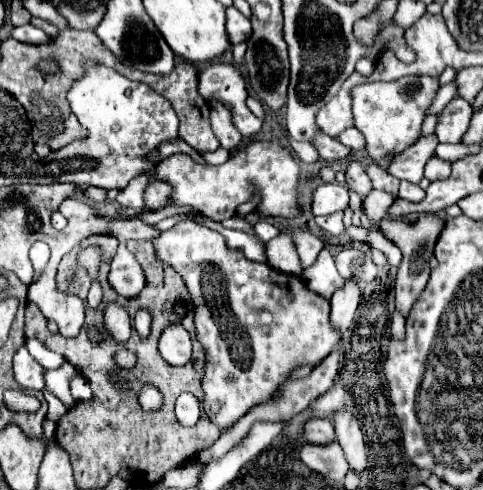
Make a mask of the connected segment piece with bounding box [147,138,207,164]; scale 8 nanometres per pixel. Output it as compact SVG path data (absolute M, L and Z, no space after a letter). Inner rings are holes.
M180 138L176 140L168 140L161 143L155 150L151 151L148 154L147 158L151 162L159 163L175 153L186 153L195 162L198 162L199 164L207 164L195 149L193 149Z

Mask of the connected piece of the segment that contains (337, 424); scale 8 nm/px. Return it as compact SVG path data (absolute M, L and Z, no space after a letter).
M336 412L334 414L334 428L336 428L336 440L342 446L350 468L356 474L364 472L368 468L366 444L364 444L364 434L362 434L358 420L350 412Z

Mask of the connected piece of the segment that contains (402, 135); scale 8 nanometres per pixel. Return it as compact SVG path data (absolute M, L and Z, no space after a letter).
M404 76L394 82L362 84L352 90L354 128L360 130L360 134L364 136L368 156L374 164L388 170L388 164L396 158L396 154L404 152L404 148L412 146L420 138L420 128L426 118L426 110L430 108L438 88L438 78Z

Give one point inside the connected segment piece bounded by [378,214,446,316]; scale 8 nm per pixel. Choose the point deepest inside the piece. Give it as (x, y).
(417, 240)

